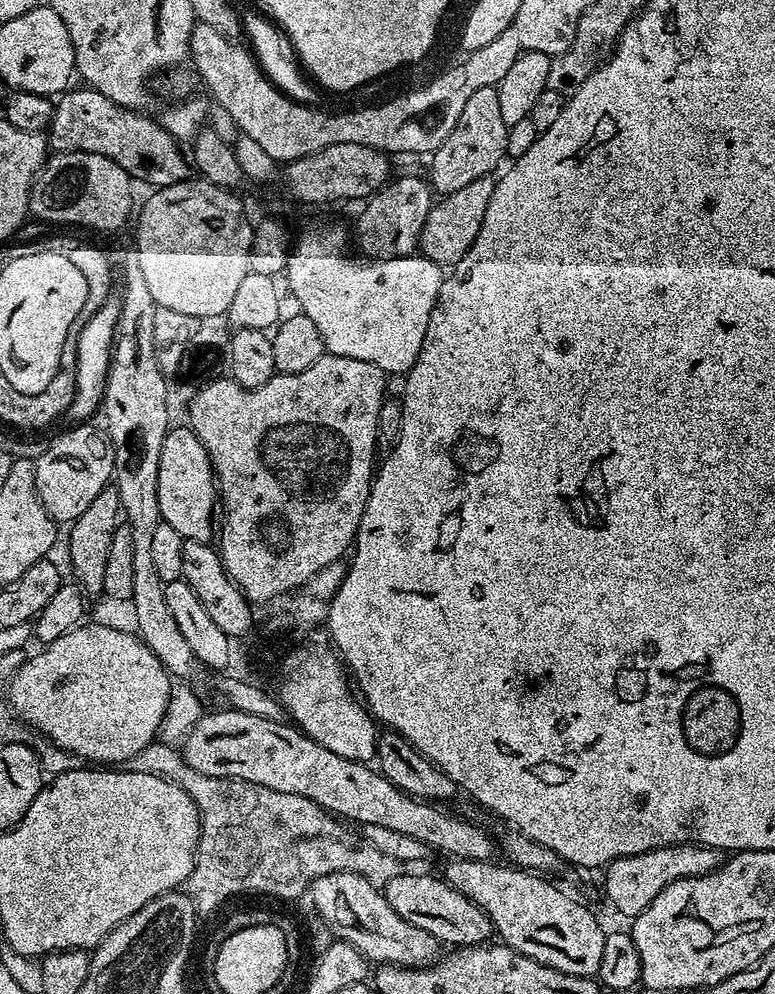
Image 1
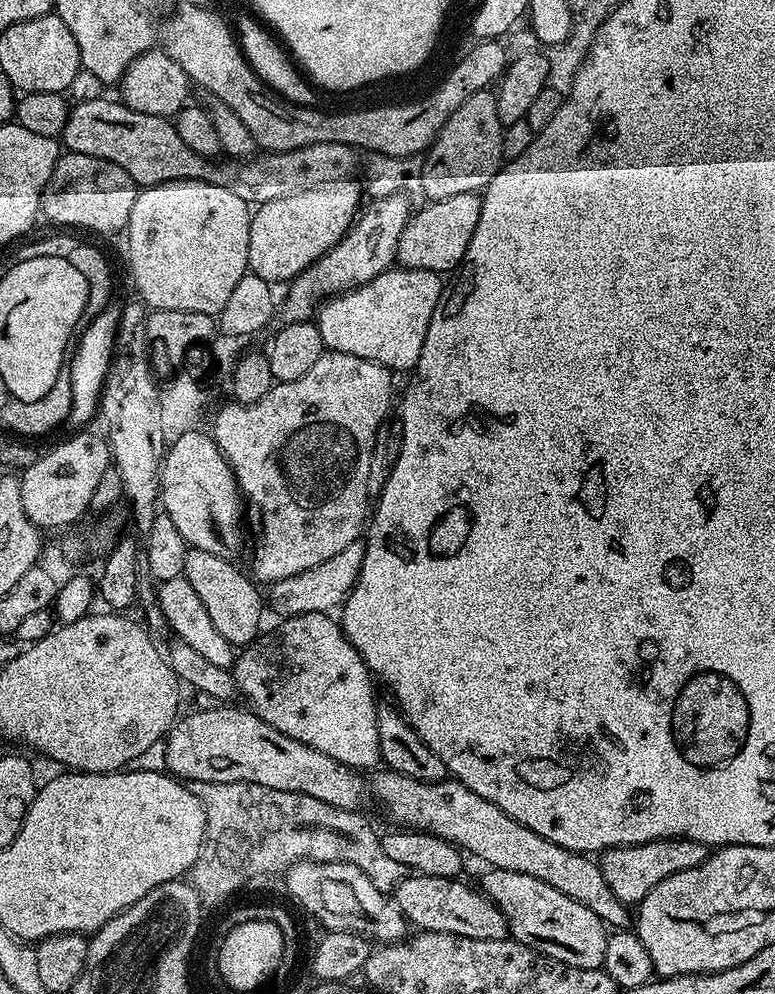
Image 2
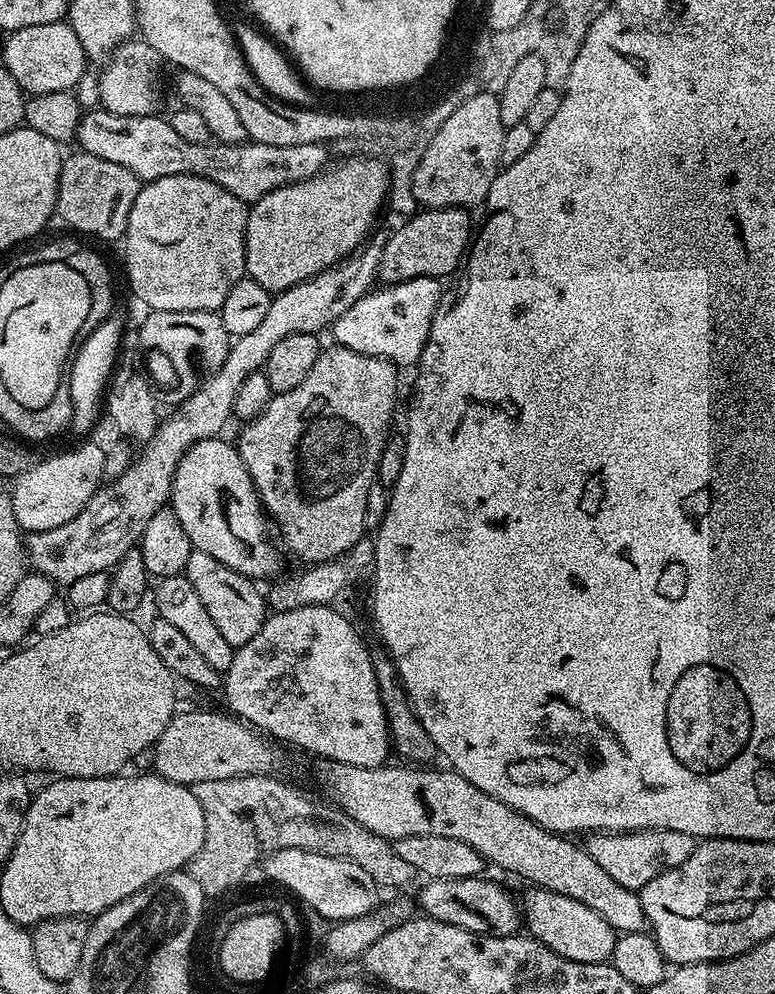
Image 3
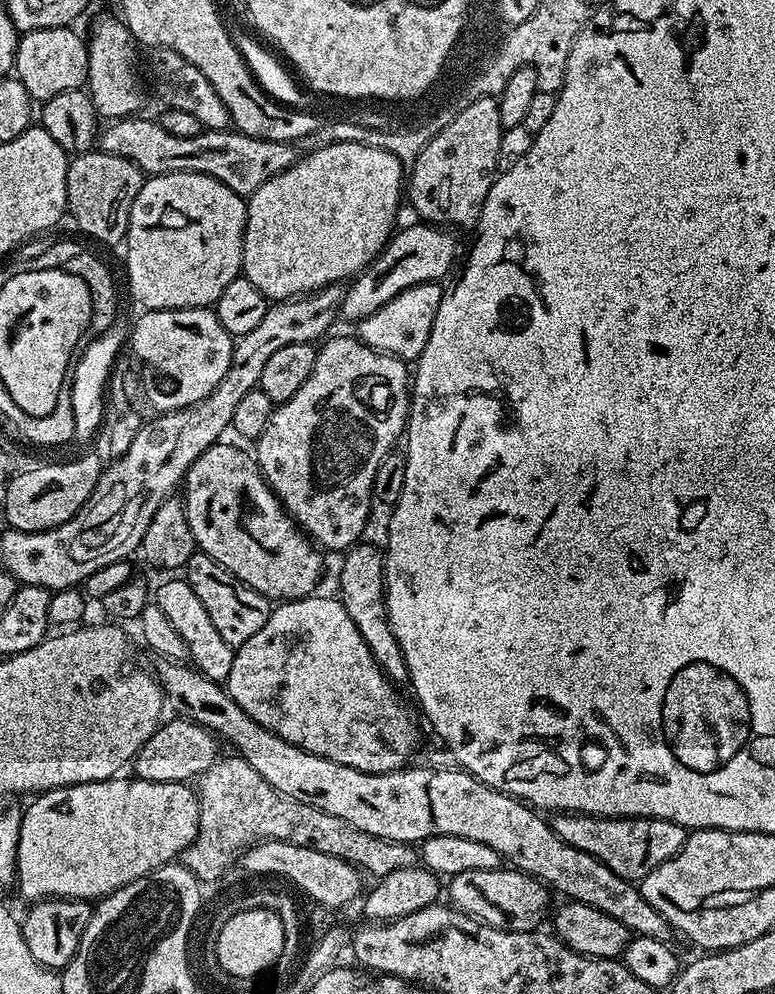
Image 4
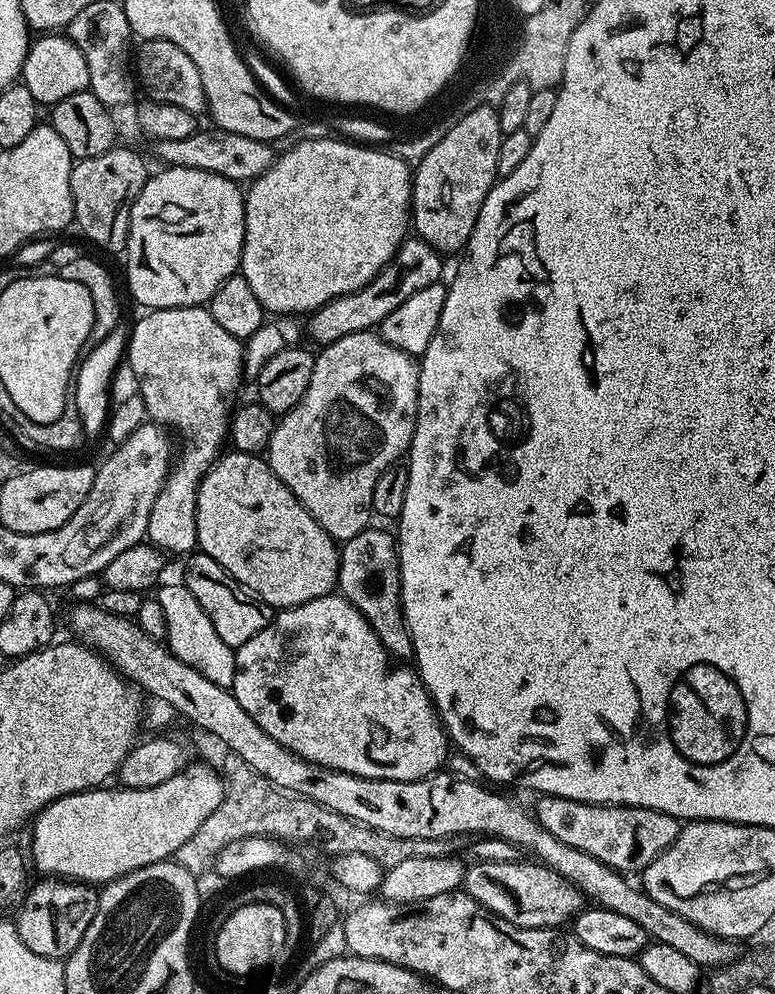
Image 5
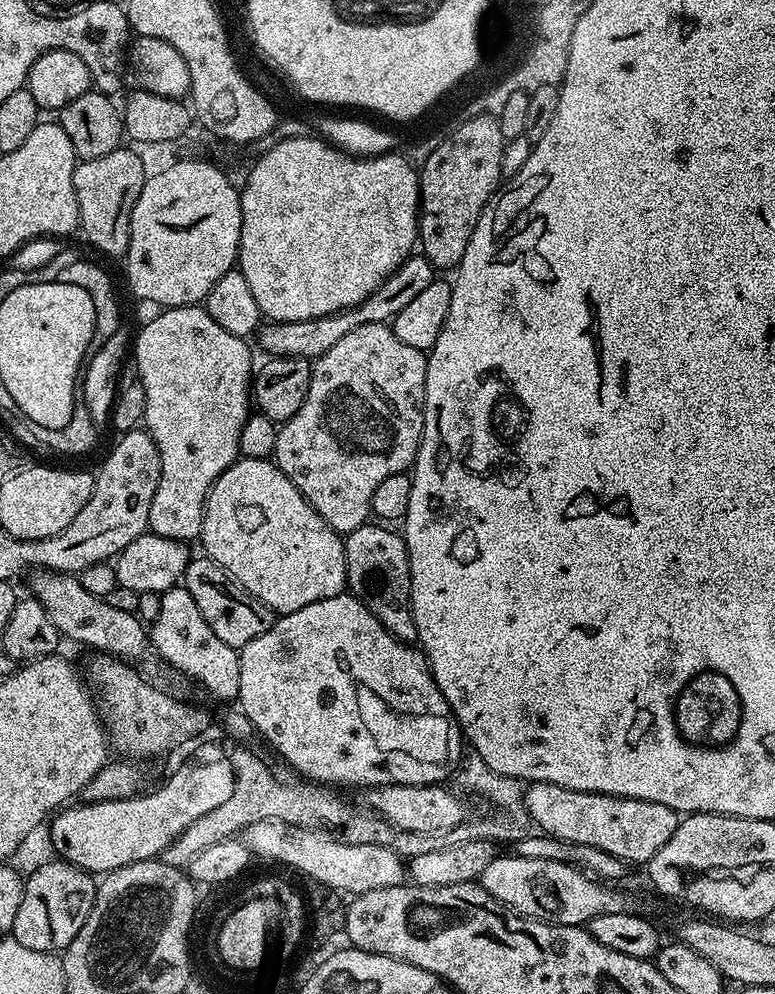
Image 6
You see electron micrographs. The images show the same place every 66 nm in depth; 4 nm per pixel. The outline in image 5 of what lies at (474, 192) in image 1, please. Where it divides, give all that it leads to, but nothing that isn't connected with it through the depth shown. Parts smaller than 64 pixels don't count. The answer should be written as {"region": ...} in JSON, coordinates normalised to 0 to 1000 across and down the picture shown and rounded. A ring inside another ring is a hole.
{"region":[[[523,239],[516,249],[506,258],[506,262],[495,271],[485,277],[472,288],[467,288],[461,294],[453,294],[445,298],[437,298],[417,306],[401,315],[399,326],[395,326],[395,334],[403,337],[408,348],[430,346],[436,340],[446,340],[446,336],[462,336],[489,331],[498,316],[508,316],[524,300],[539,296],[539,292],[550,292],[550,288],[560,288],[569,285],[568,277],[573,274],[573,266],[569,255],[561,254],[557,248],[541,239]]]}

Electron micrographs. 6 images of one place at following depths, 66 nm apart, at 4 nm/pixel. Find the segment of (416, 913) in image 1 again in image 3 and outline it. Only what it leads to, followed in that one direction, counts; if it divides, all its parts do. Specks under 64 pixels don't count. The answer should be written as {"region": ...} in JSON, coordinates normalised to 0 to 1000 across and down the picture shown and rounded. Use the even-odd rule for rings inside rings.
{"region":[[[623,880],[606,883],[575,883],[574,885],[552,885],[542,897],[539,913],[546,921],[565,928],[581,928],[581,932],[609,934],[614,925],[626,930],[636,942],[665,942],[674,934],[674,913],[650,893],[644,893],[635,885],[625,885]]]}

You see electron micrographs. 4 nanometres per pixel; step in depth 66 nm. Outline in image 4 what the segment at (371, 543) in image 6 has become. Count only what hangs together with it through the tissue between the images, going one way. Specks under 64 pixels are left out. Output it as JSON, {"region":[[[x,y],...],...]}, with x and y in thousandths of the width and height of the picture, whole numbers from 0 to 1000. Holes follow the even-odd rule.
{"region":[[[461,545],[443,556],[444,564],[439,567],[439,596],[436,602],[446,610],[446,618],[462,630],[462,638],[472,650],[477,650],[477,658],[483,666],[495,675],[499,684],[507,689],[520,689],[526,682],[524,662],[519,658],[519,650],[508,642],[508,634],[503,634],[501,615],[495,609],[495,557],[480,547]]]}

